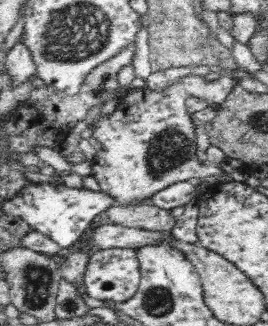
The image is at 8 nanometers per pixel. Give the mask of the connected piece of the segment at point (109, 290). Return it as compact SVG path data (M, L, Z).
M107 248L94 250L84 274L84 282L80 288L90 297L99 300L105 298L109 302L125 301L135 296L139 290L141 273L138 249Z

